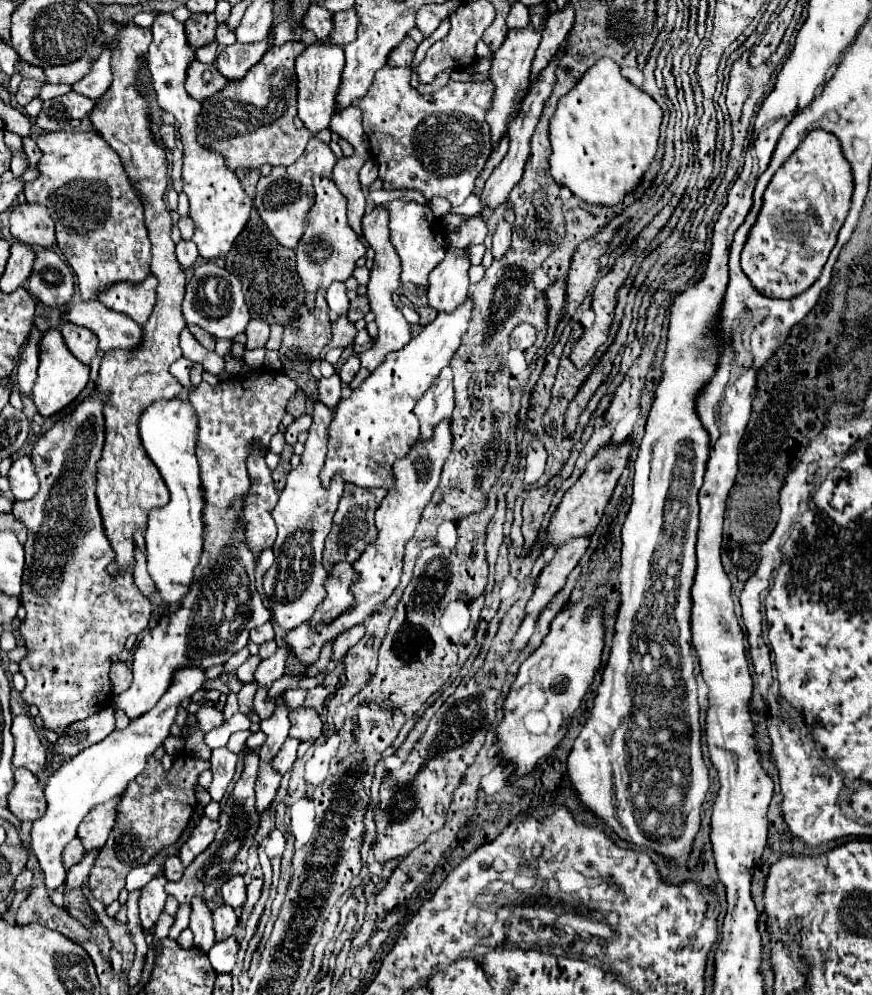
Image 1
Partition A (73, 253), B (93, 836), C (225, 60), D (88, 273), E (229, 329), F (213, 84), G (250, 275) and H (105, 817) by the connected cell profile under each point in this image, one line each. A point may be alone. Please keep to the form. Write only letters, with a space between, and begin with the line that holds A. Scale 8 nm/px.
A D
B H
C
E
F
G

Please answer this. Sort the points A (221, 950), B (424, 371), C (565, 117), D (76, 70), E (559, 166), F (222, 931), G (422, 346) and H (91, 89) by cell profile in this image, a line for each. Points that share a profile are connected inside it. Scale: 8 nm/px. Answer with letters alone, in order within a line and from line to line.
A
B G
C E
D
F
H

